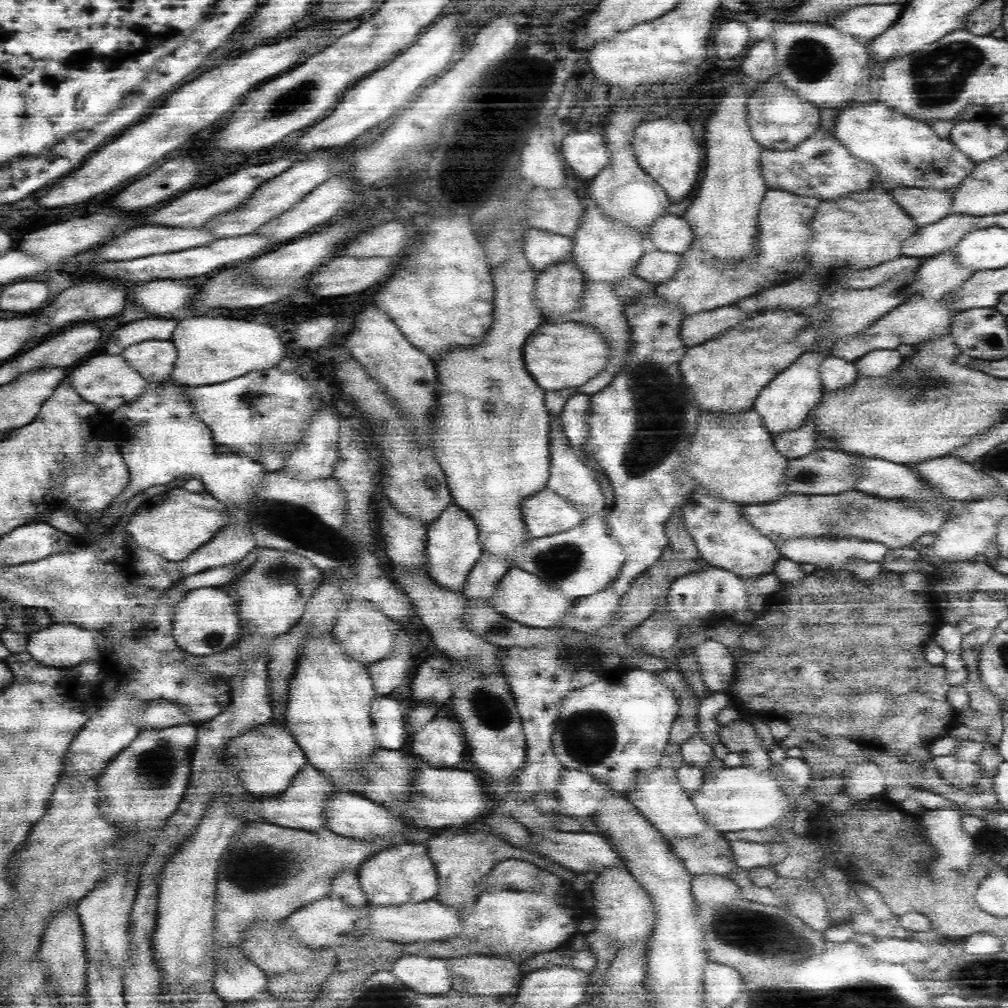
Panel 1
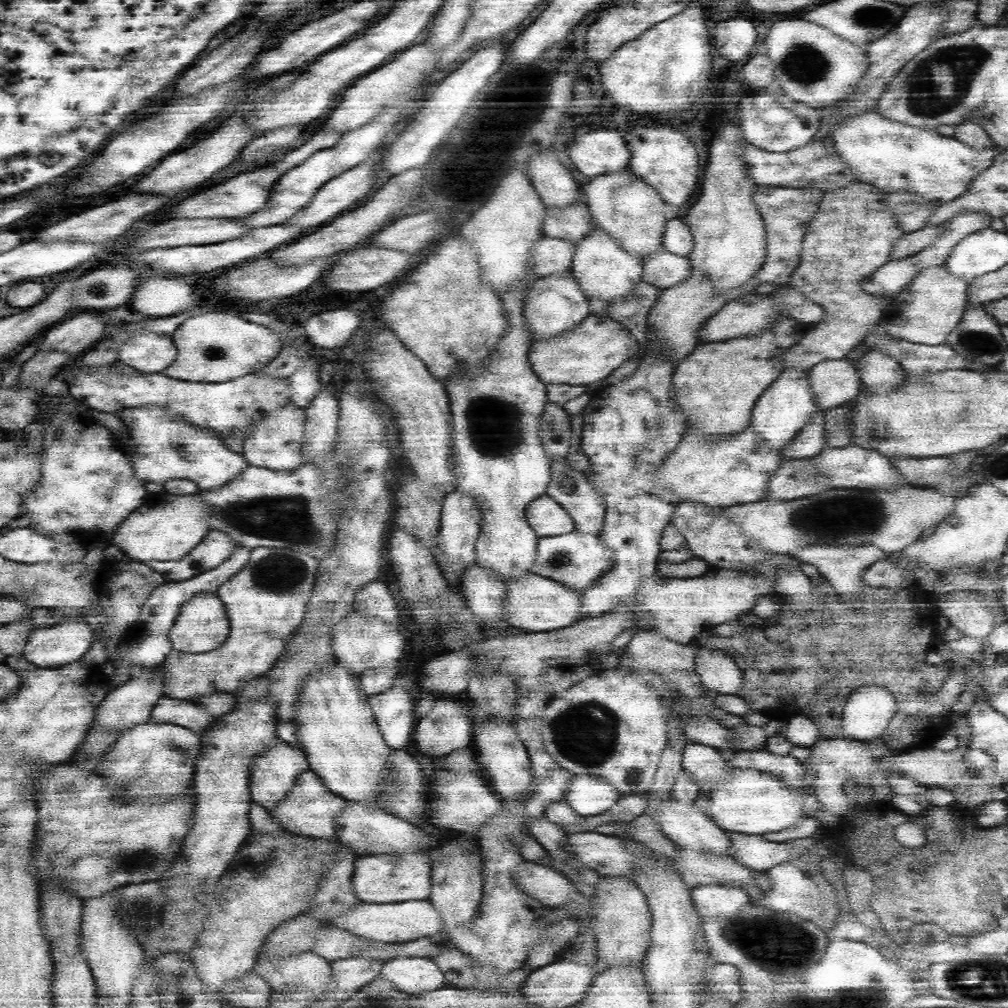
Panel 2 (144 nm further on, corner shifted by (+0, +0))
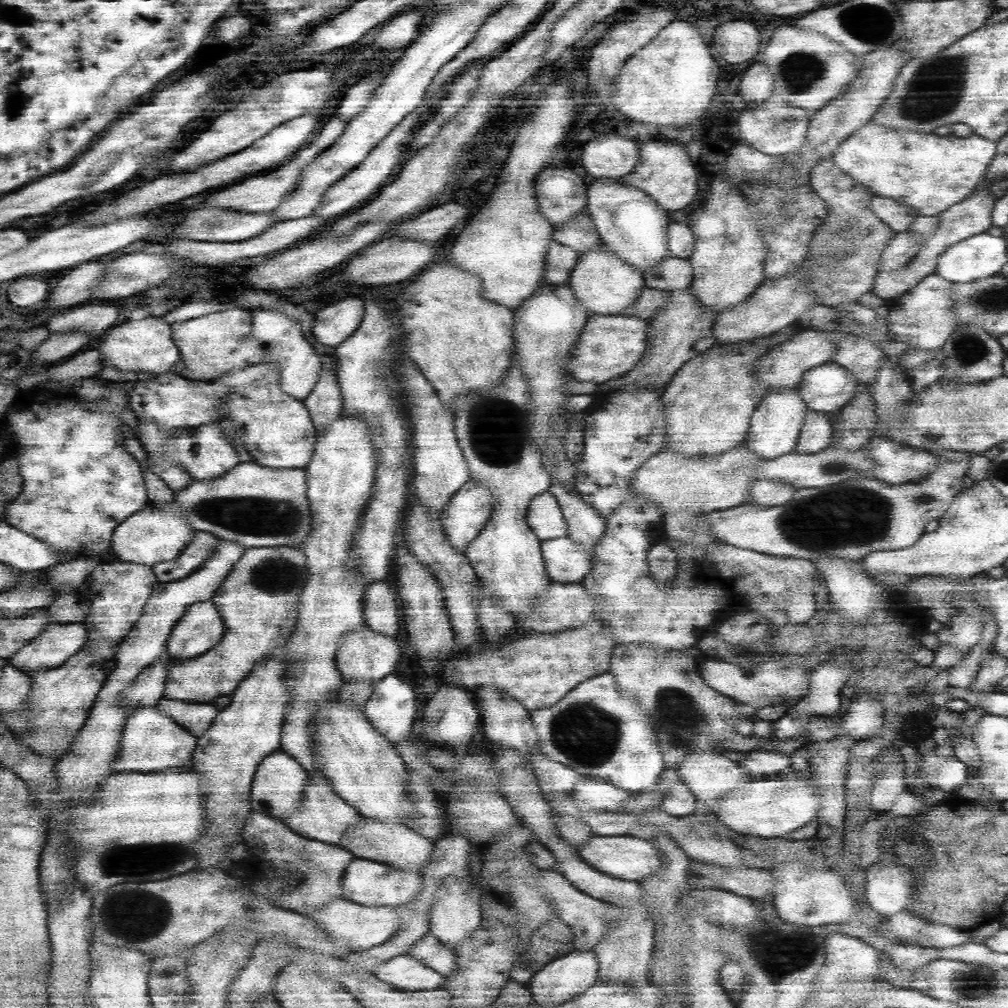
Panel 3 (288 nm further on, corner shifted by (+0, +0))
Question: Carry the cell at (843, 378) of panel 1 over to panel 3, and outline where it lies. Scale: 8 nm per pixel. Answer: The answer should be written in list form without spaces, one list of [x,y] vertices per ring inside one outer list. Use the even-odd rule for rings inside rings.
[[[822,364],[810,368],[798,384],[800,396],[810,412],[836,412],[856,394],[858,382],[850,370],[840,364]]]

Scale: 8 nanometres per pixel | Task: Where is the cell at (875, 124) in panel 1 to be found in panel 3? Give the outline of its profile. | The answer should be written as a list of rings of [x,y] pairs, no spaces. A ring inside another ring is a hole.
[[[868,122],[862,126],[854,136],[844,140],[840,148],[836,150],[832,162],[848,176],[870,188],[874,196],[886,196],[894,198],[900,204],[916,208],[918,216],[940,216],[944,210],[952,208],[954,204],[966,200],[976,192],[978,184],[984,178],[984,172],[990,168],[992,160],[996,158],[996,142],[988,140],[984,136],[968,136],[960,138],[954,134],[948,136],[936,136],[936,134],[924,134],[924,132],[910,132],[910,130],[890,130],[880,124]]]

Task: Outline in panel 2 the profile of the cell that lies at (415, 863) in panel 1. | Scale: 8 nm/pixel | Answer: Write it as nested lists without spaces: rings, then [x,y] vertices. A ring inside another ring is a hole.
[[[406,852],[406,854],[380,854],[364,856],[356,860],[352,886],[354,894],[366,904],[396,904],[408,900],[428,900],[432,888],[432,864],[428,852]]]

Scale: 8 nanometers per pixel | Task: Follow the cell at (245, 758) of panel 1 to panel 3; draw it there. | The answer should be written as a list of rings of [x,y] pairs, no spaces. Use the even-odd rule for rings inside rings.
[[[282,750],[272,756],[266,756],[254,774],[254,784],[250,790],[252,810],[260,812],[264,816],[272,816],[276,820],[282,820],[284,814],[288,816],[288,814],[296,812],[296,806],[304,798],[306,784],[308,784],[308,774],[300,768],[300,762],[296,762],[294,758],[290,758]]]

